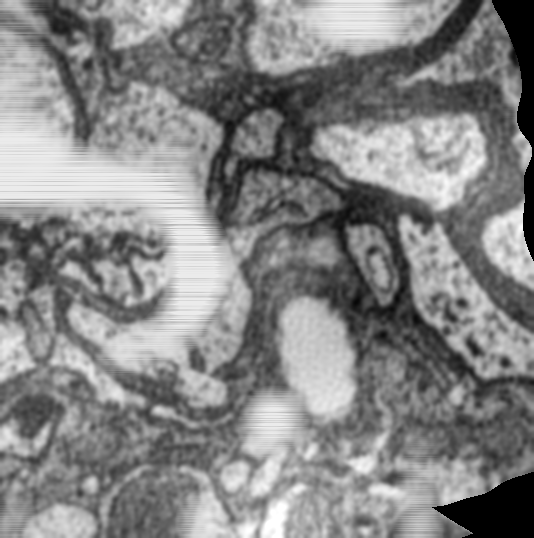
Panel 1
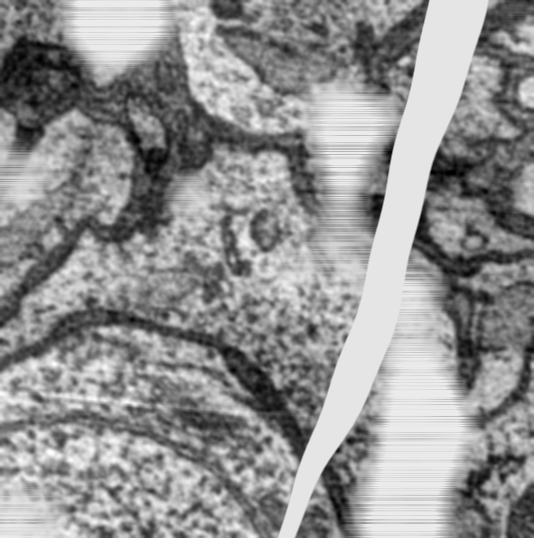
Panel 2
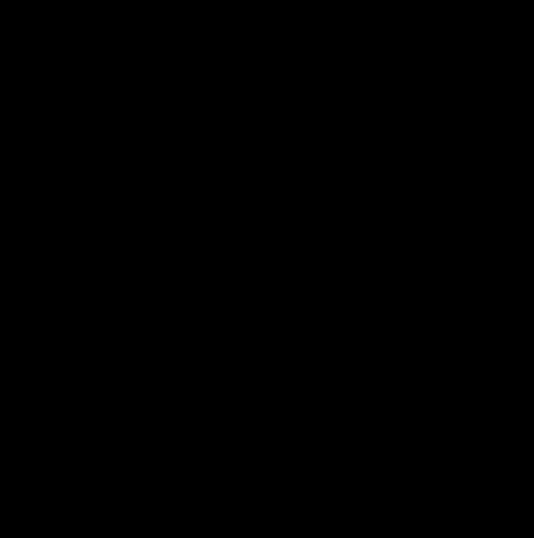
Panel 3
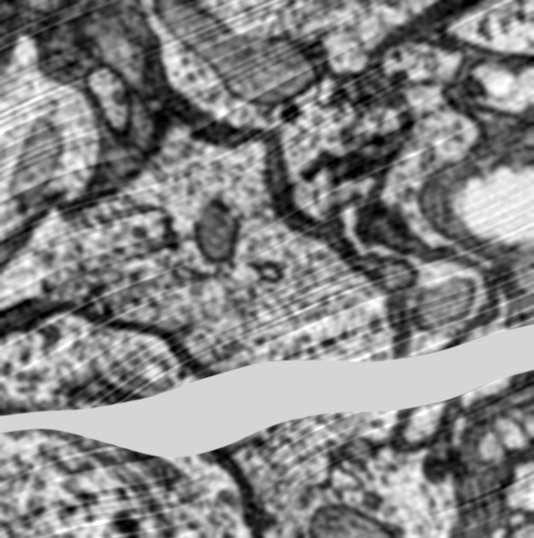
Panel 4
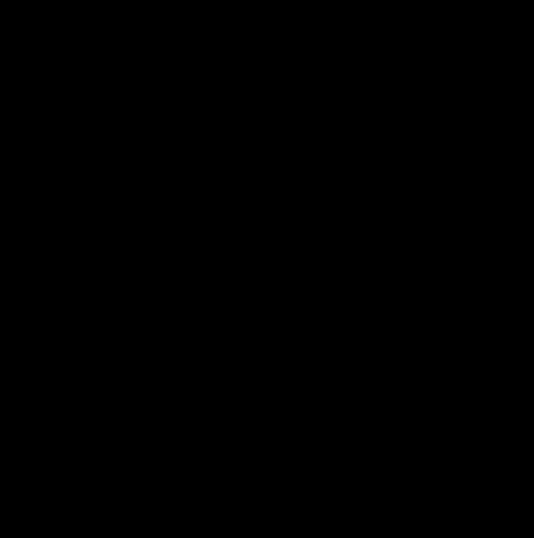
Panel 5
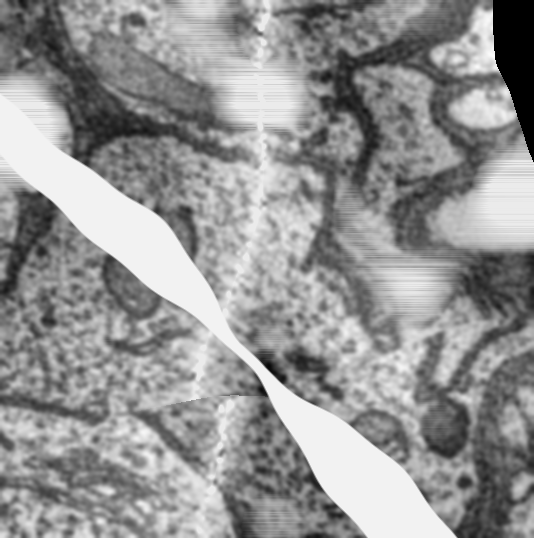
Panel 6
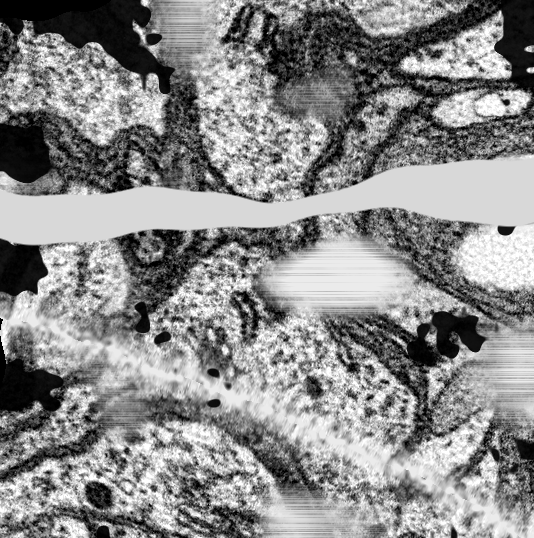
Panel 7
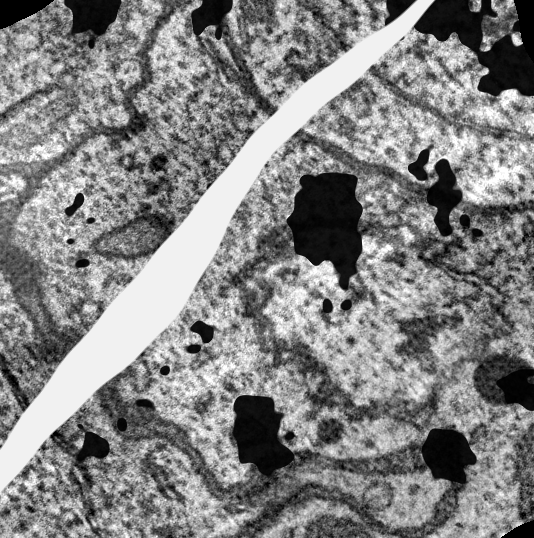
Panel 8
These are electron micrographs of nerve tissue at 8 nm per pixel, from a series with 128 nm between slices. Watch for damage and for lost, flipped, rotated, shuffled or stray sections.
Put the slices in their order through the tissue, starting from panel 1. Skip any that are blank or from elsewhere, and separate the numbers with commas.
1, 7, 2, 4, 6, 8

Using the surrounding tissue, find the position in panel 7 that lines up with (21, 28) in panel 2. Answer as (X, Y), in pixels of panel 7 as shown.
(6, 74)

